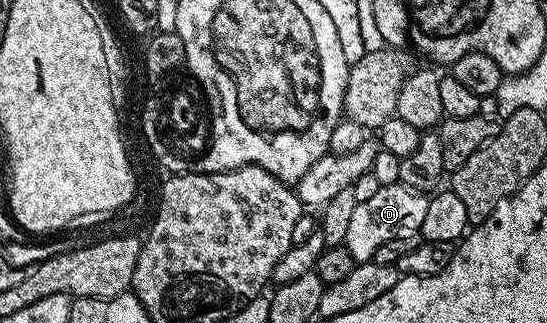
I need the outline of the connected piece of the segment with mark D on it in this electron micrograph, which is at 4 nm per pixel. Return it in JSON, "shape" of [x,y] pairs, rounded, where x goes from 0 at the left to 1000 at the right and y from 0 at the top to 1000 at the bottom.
{"shape":[[[737,570],[698,573],[678,616],[653,625],[649,653],[642,663],[642,690],[634,712],[629,762],[653,811],[680,808],[702,759],[717,746],[733,746],[739,734],[762,734],[773,703],[773,678],[781,669],[784,610],[762,598]]]}

